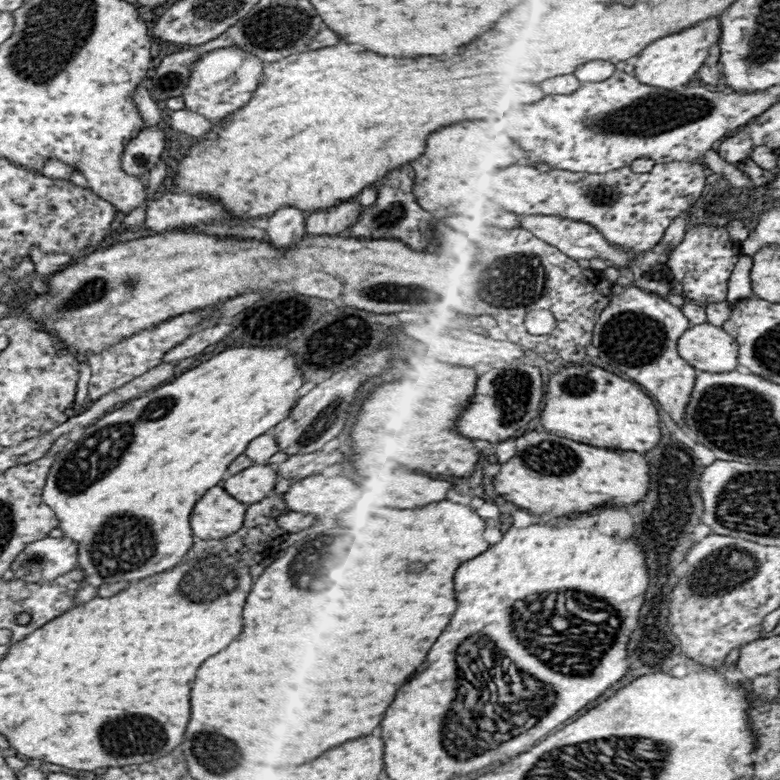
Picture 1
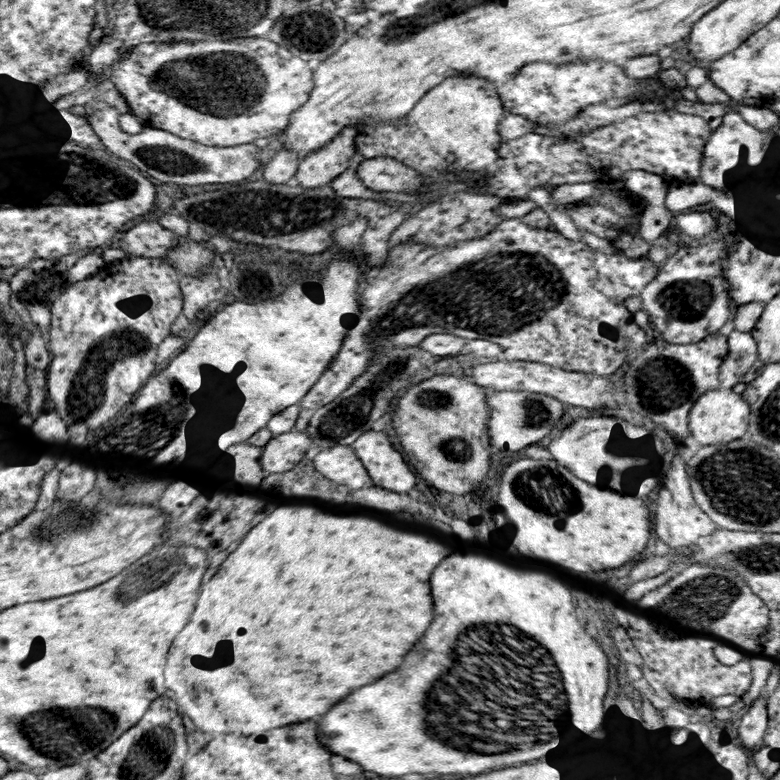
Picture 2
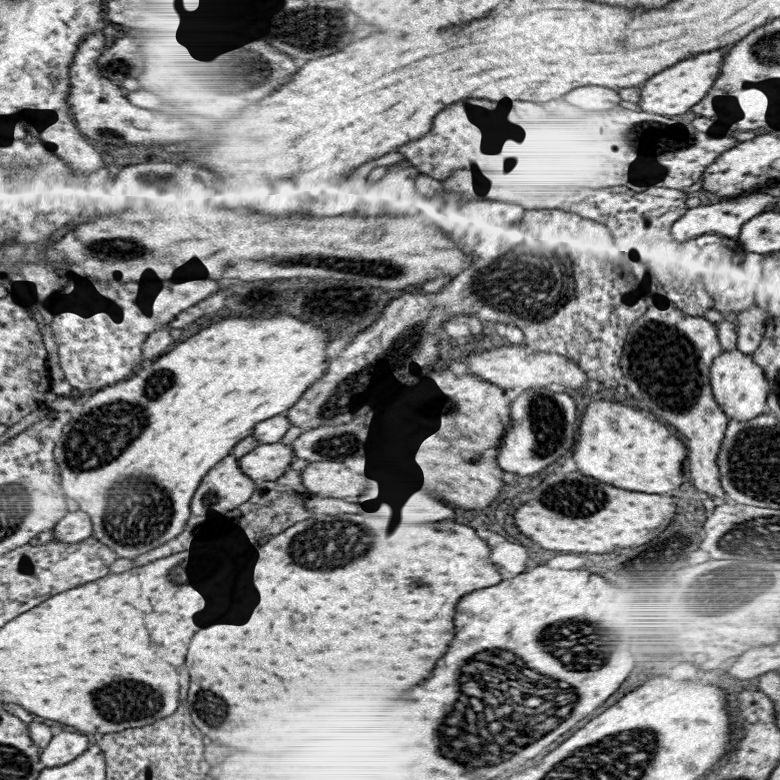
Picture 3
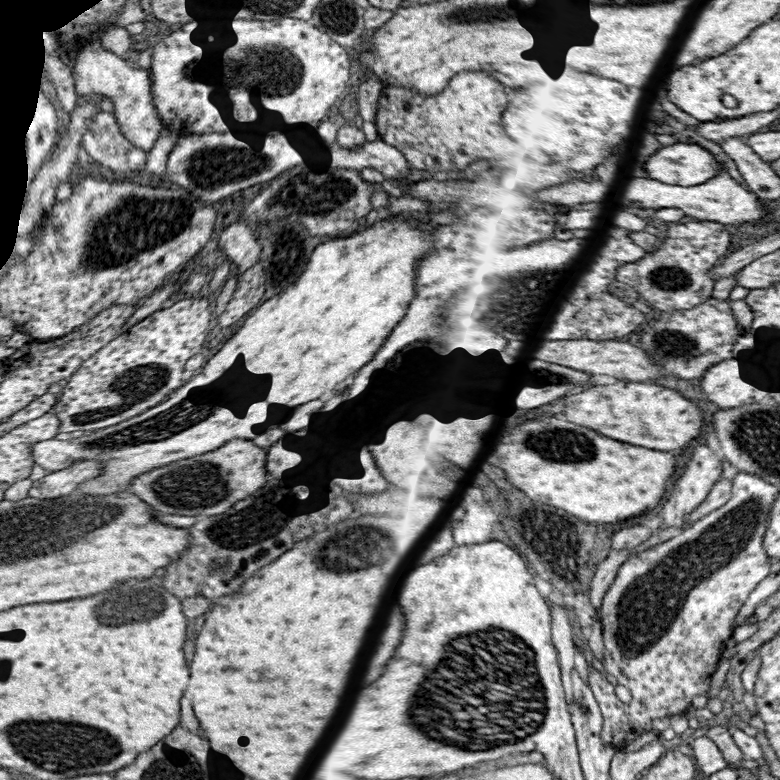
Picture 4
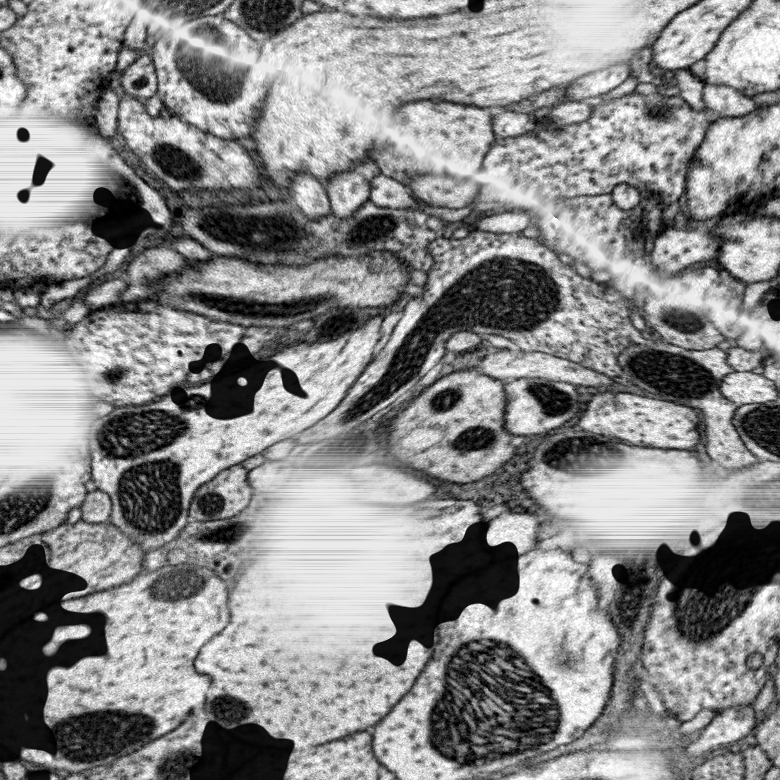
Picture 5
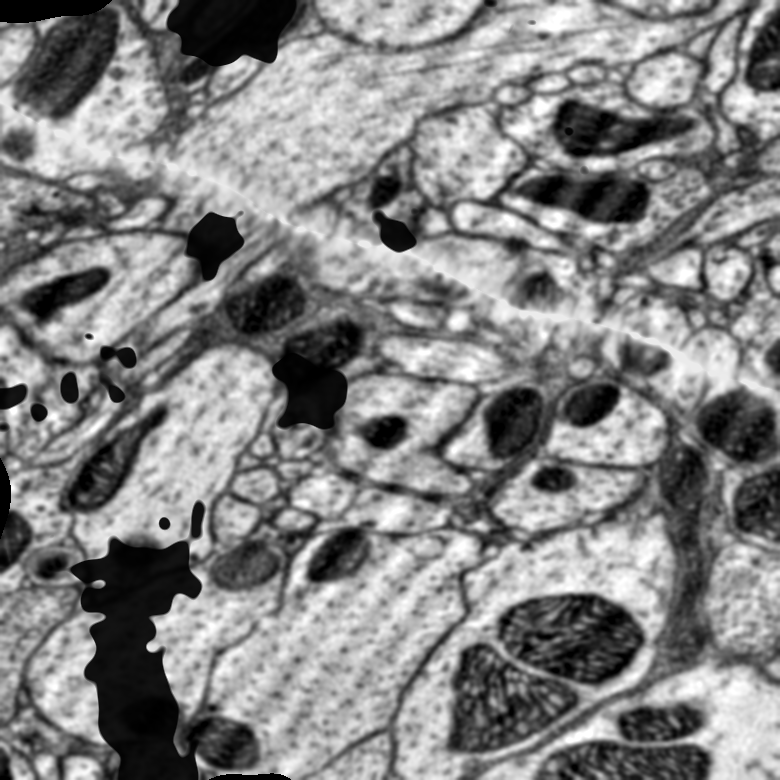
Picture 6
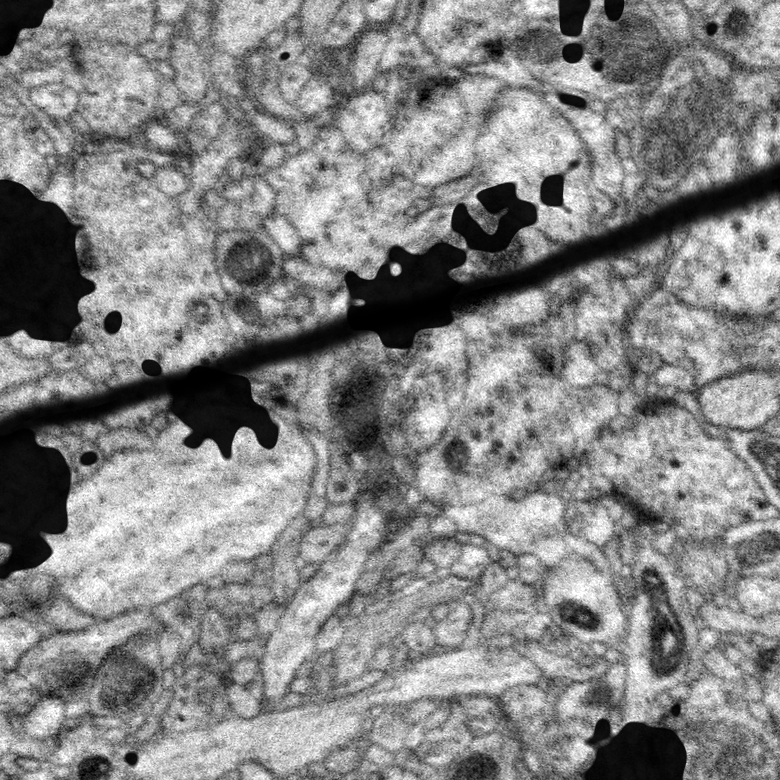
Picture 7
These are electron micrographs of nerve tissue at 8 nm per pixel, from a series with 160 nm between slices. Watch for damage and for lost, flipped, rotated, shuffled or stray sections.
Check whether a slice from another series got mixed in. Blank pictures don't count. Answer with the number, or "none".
7

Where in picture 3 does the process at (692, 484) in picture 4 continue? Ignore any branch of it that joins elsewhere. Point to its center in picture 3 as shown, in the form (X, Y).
(666, 359)

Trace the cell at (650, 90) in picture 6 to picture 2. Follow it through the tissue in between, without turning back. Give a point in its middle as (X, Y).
(717, 35)

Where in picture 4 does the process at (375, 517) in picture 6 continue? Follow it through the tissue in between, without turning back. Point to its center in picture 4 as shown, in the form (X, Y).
(395, 448)

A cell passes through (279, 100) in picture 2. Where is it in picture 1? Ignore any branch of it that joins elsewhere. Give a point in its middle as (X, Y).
(220, 81)

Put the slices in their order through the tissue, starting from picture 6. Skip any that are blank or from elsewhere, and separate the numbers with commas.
6, 1, 3, 5, 2, 4

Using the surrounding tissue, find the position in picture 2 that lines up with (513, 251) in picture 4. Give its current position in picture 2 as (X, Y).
(483, 246)

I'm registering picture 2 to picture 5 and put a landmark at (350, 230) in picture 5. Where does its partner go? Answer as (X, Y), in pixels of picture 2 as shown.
(301, 216)

